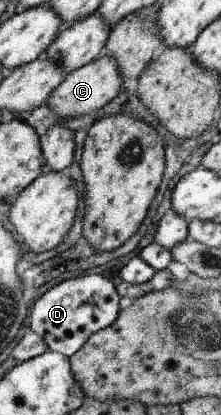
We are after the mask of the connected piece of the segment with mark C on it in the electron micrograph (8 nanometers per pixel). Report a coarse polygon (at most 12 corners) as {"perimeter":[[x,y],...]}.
{"perimeter":[[99,55],[64,75],[46,106],[61,119],[98,112],[122,90]]}

